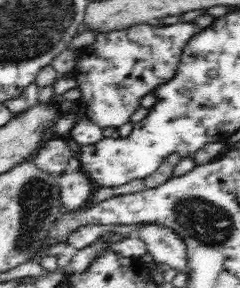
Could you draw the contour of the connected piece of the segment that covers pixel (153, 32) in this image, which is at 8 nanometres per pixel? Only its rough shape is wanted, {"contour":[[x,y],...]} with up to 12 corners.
{"contour":[[192,20],[97,34],[73,70],[85,115],[127,123],[175,75]]}

